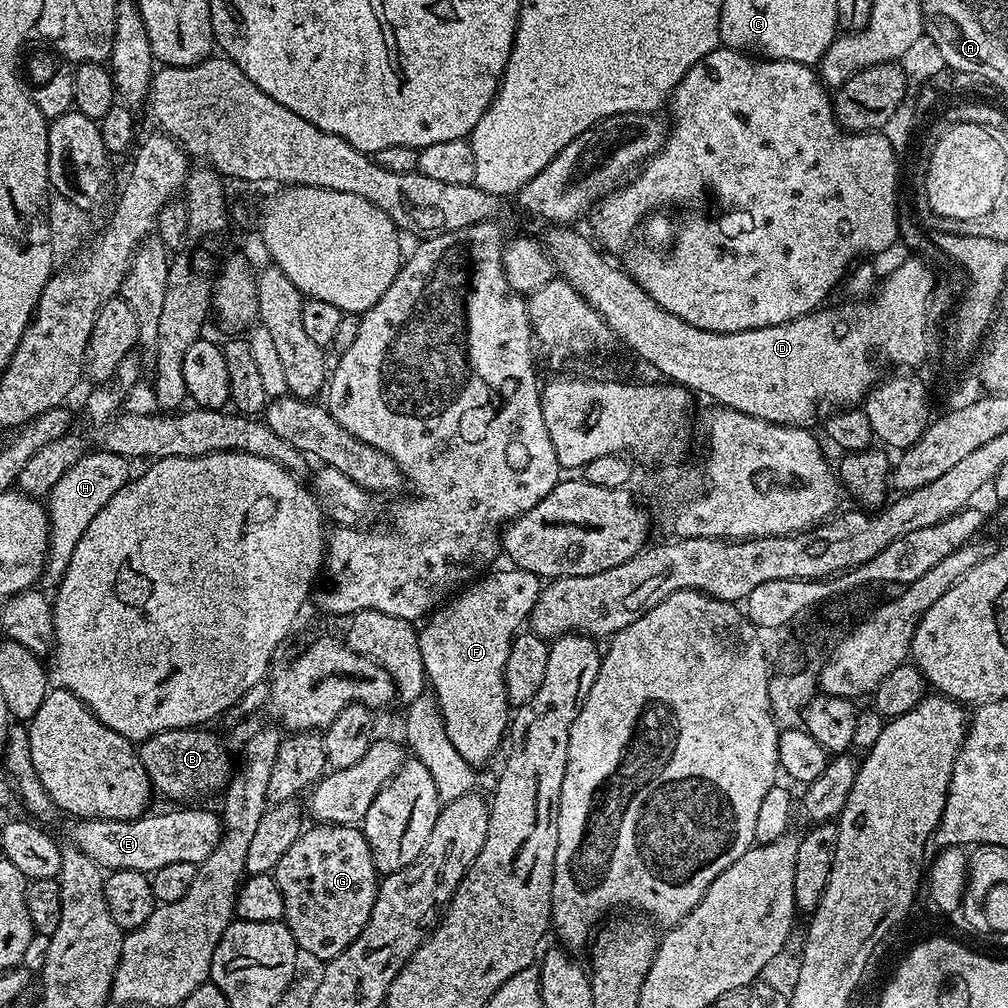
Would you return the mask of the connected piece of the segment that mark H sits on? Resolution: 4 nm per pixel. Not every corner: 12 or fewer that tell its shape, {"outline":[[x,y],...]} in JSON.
{"outline":[[85,453],[46,500],[43,583],[59,588],[78,540],[131,479],[129,459]]}

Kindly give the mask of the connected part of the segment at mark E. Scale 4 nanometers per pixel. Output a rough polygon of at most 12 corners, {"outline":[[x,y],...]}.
{"outline":[[176,806],[73,819],[67,839],[105,873],[151,874],[214,853],[221,817]]}

